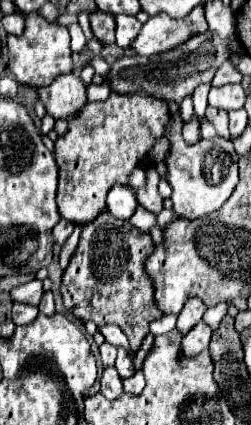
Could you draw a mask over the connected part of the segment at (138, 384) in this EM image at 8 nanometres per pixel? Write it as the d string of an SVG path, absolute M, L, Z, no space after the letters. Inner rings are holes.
M136 372L130 380L124 380L124 392L136 396L142 390L144 390L144 376L142 376L142 372Z

